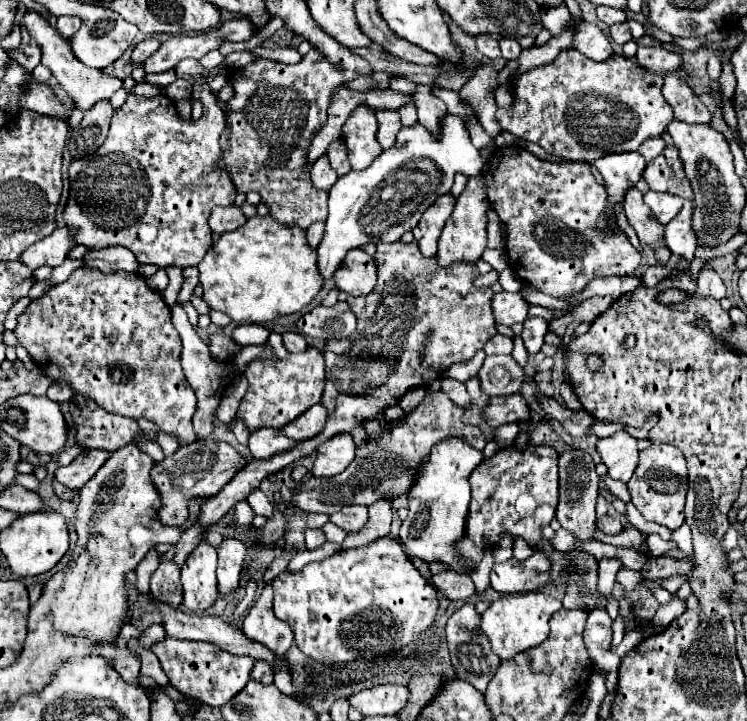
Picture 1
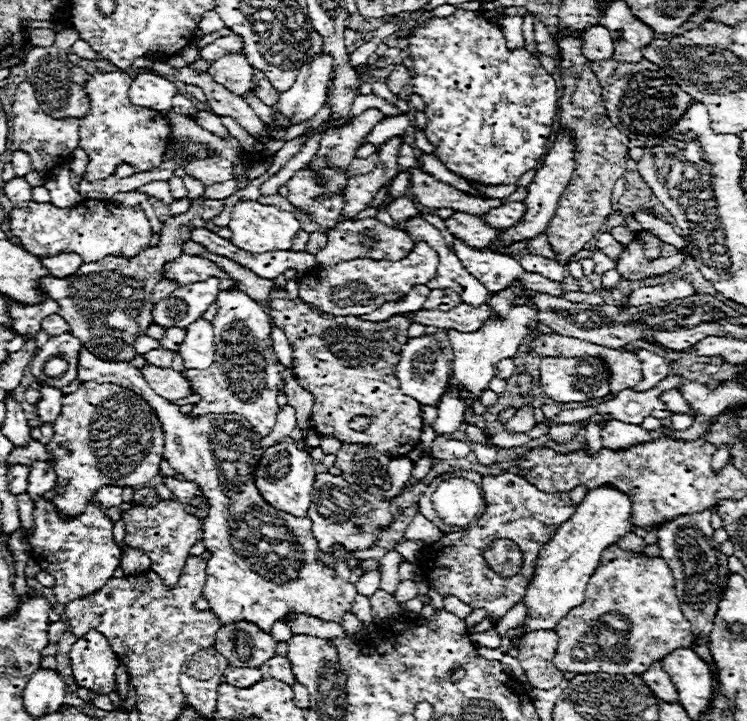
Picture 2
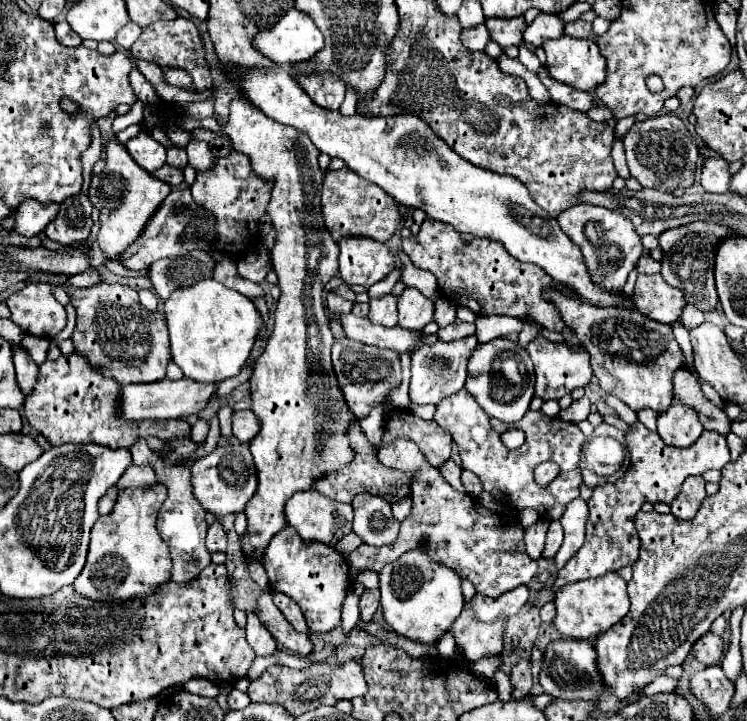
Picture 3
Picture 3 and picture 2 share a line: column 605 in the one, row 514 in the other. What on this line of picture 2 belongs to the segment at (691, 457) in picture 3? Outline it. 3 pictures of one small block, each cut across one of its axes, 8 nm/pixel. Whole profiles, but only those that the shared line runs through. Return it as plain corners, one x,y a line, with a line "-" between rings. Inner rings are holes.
510,472
500,476
484,476
482,490
486,498
486,512
466,530
444,534
438,542
424,546
418,562
426,580
434,584
442,596
458,596
464,604
472,608
486,608
488,616
502,618
524,598
536,570
538,552
554,536
554,532
574,516
576,506
572,504
568,492
542,492
528,480
-
498,538
516,542
520,552
524,552
524,564
512,578
498,576
482,558
486,544

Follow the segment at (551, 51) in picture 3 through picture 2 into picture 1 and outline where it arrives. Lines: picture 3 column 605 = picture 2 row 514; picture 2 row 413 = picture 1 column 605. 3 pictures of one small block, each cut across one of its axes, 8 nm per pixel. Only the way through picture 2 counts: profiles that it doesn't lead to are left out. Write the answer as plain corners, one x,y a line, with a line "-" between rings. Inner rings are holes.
562,50
560,56
546,66
532,68
526,74
514,78
514,106
510,110
498,110
496,118
502,130
542,146
548,154
576,160
594,162
600,156
612,152
632,152
648,138
660,138
668,124
674,120
672,106
662,96
662,76
640,68
634,58
616,54
604,62
594,62
576,50

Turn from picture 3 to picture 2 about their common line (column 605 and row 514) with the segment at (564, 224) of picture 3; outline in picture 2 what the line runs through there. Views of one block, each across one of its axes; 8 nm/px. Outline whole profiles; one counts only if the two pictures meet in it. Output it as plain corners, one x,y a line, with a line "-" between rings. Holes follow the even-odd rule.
86,348
80,350
80,368
78,368
78,380
80,382
108,382
124,388
132,388
136,394
140,394
148,404
154,408
158,420
162,422
164,430
164,460
178,472
184,474
188,480
196,482
204,496
210,500
208,516
204,518
204,546
212,554
208,560
208,578
204,584
204,598
210,604
210,612
220,620
220,624
234,624
236,620
248,620
262,628
264,632
270,632
274,622
284,620
288,614
306,614
314,616
326,622
340,622
344,612
350,612
356,588
350,582
350,568
346,564
348,550
340,546
332,546
332,556
336,558
334,564
326,566
318,560
318,544
312,536
312,520
308,516
296,518
286,512
278,512
268,502
262,500
258,488
254,486
254,470
256,460
260,460
264,448
260,446
260,436
254,432
254,428
236,414
208,414
200,418
188,418
188,414
182,414
178,406
170,404
162,396
158,396
148,382
142,378
138,368
130,366
128,362
118,360
100,360

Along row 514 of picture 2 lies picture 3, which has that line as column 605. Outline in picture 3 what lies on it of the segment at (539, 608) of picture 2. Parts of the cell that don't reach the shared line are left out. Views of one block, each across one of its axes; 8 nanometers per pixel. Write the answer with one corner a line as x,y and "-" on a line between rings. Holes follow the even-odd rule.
606,572
600,578
588,578
560,588
556,592
554,604
558,610
554,618
556,630
566,638
576,640
594,640
600,632
606,632
610,626
622,620
630,608
626,580
622,580
616,572

